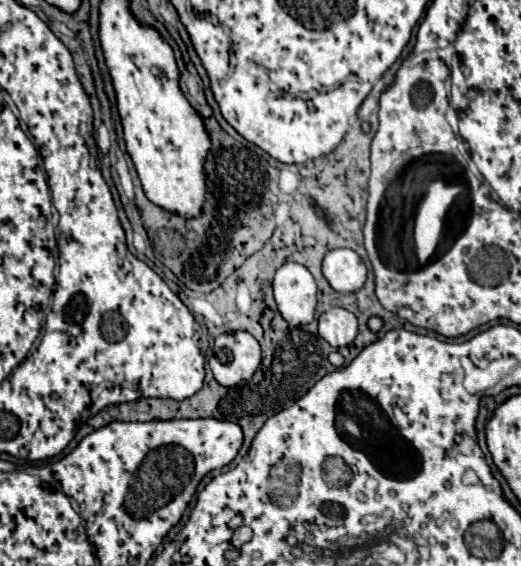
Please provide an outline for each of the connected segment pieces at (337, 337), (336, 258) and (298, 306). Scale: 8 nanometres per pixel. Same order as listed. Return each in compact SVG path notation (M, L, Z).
M332 308L320 316L318 330L320 330L320 336L332 348L342 348L342 346L352 344L352 340L356 338L358 320L346 308Z
M336 248L324 256L322 272L336 292L358 292L366 282L366 266L350 248Z
M286 262L274 276L274 296L282 318L292 326L310 324L316 310L316 280L296 262Z

